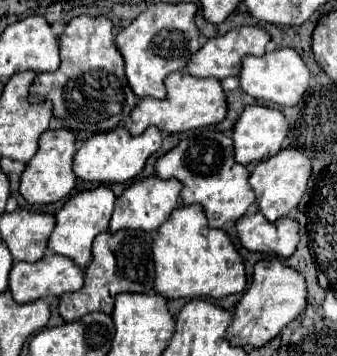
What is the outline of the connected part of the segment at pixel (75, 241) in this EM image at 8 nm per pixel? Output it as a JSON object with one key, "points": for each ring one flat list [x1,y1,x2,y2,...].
{"points":[[98,186,98,188,92,188,92,190,78,192,56,212,56,226,54,226,54,232,48,238,48,248,54,254,70,258,80,268,86,268,92,260,92,252,90,252,92,240,100,232,108,230,112,210,114,210,114,194,108,186]]}

